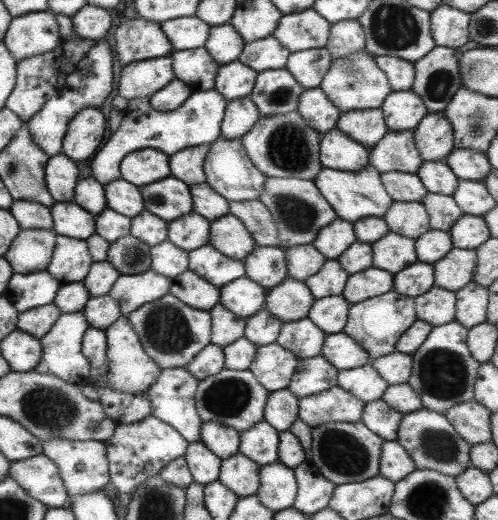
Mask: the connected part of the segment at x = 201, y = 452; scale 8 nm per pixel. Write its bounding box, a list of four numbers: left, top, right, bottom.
[182,442,220,485]

